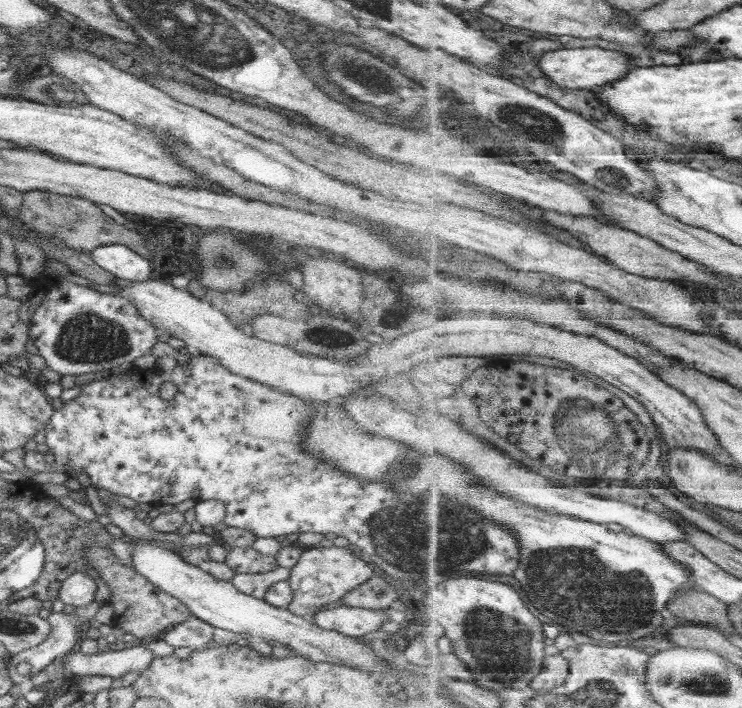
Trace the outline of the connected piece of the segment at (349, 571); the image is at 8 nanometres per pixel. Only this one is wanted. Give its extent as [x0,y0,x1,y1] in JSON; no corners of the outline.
[287,546,374,619]

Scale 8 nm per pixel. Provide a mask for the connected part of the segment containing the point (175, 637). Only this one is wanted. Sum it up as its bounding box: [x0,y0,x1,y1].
[160,616,214,652]

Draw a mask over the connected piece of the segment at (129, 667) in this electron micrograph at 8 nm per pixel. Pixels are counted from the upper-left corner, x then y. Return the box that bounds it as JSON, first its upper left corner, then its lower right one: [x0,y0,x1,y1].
[63,645,152,680]

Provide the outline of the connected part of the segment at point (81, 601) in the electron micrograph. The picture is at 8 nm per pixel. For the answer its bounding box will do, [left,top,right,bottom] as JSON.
[59,572,96,608]

